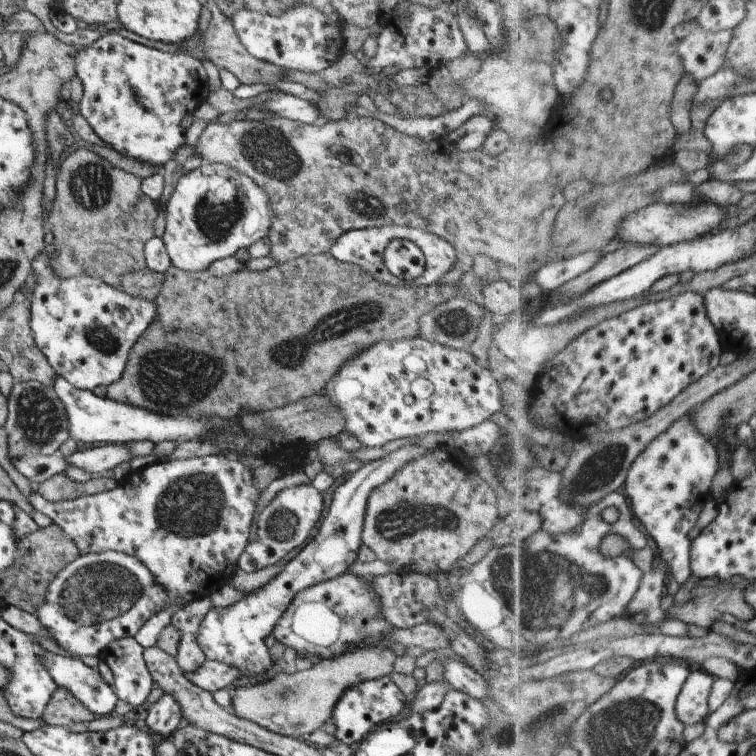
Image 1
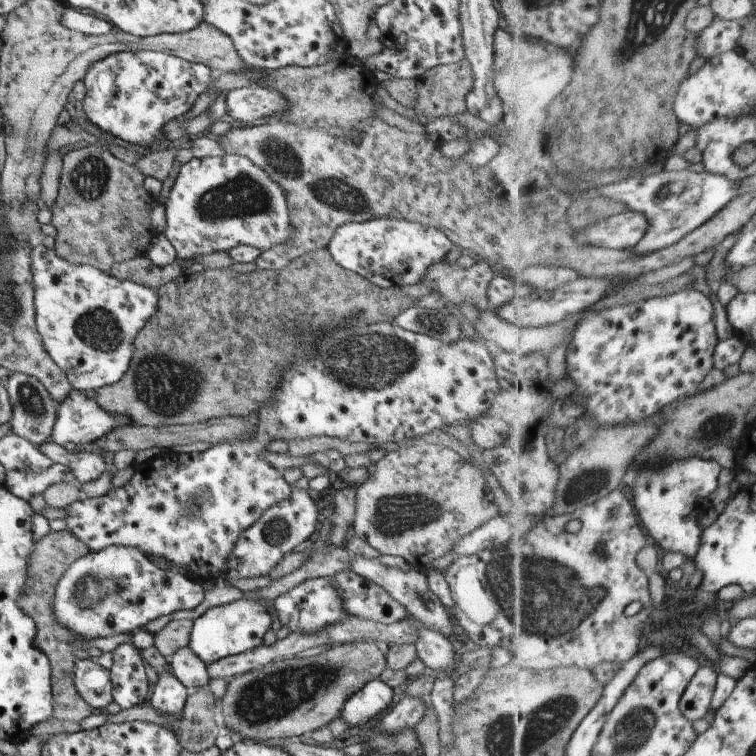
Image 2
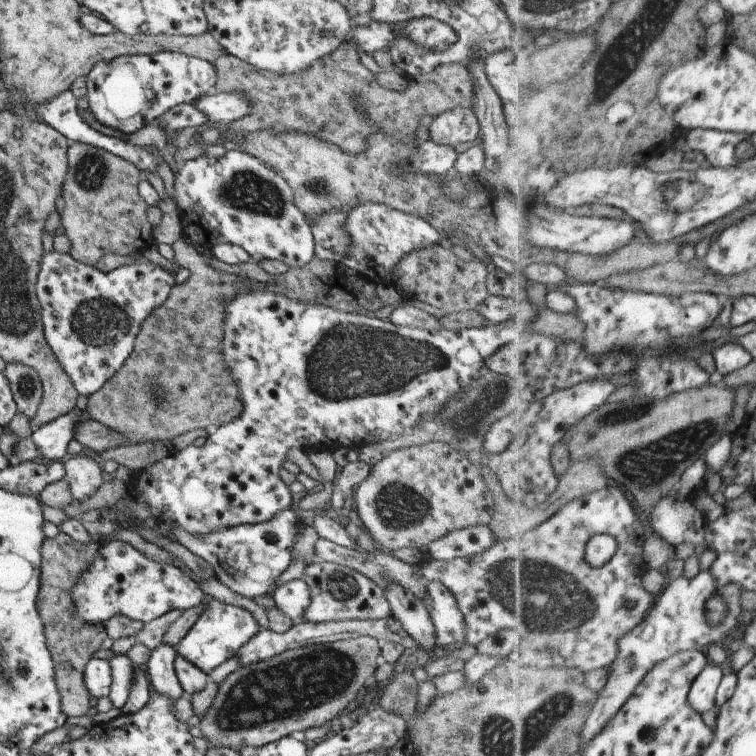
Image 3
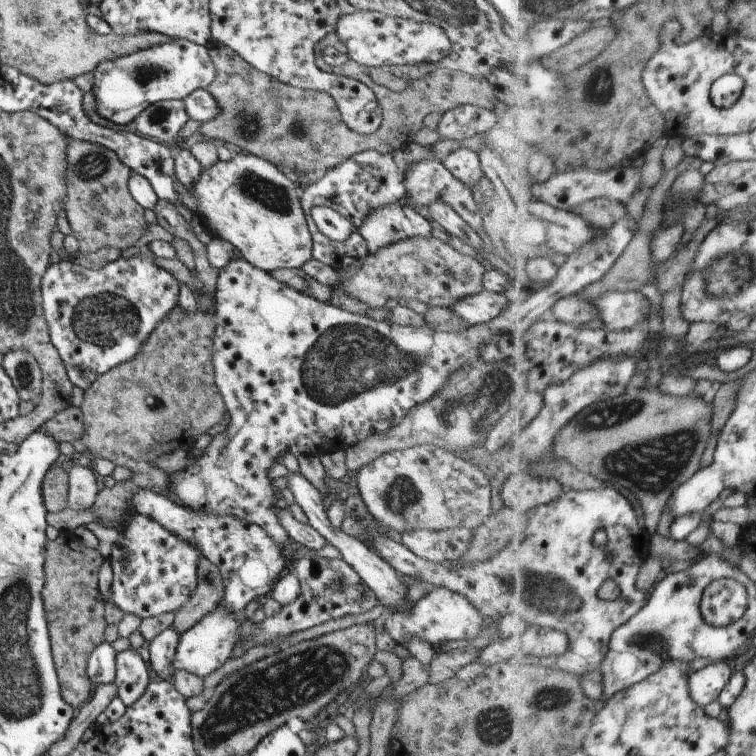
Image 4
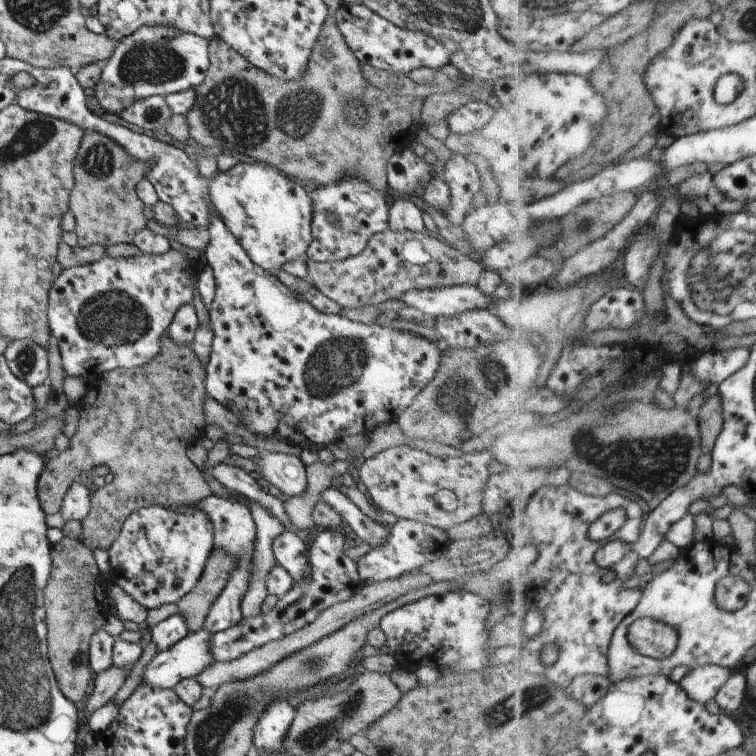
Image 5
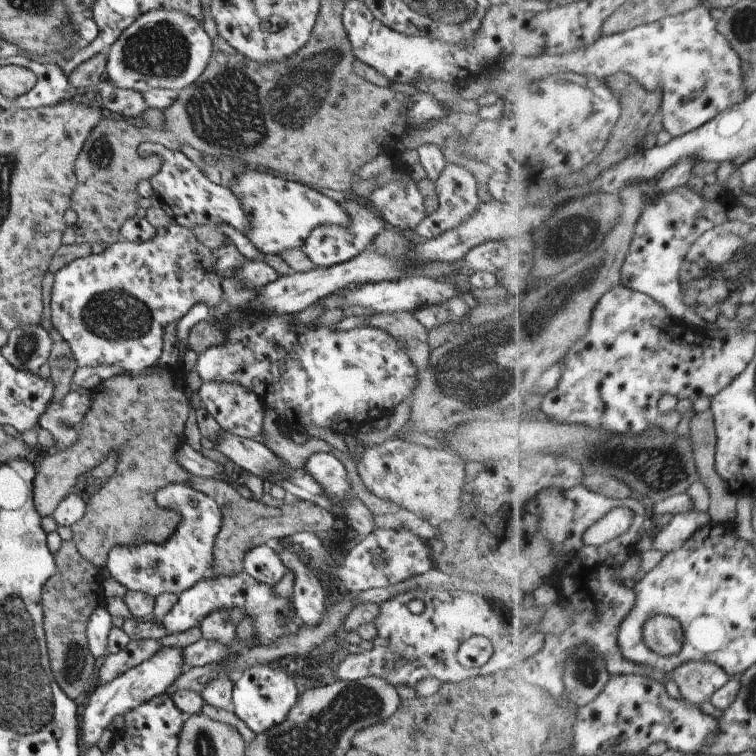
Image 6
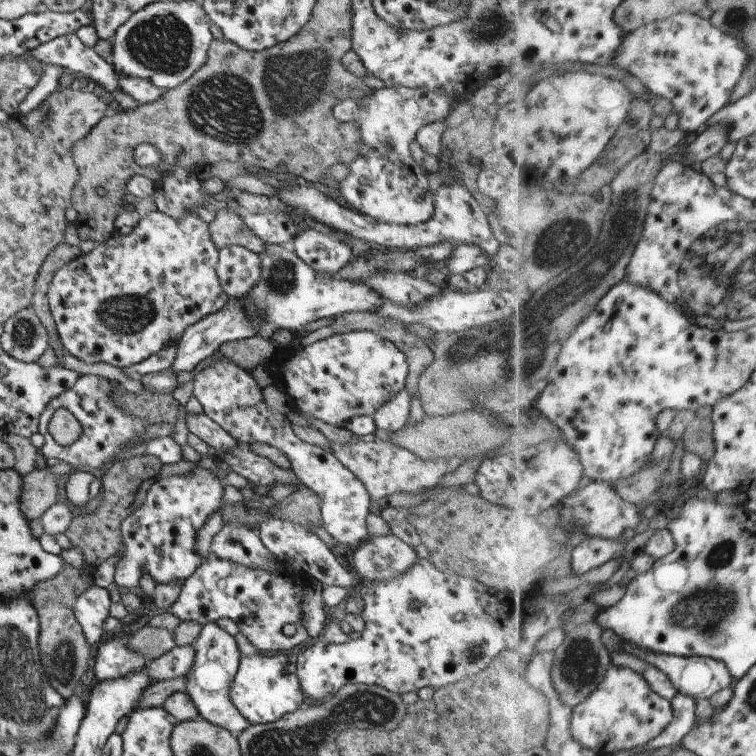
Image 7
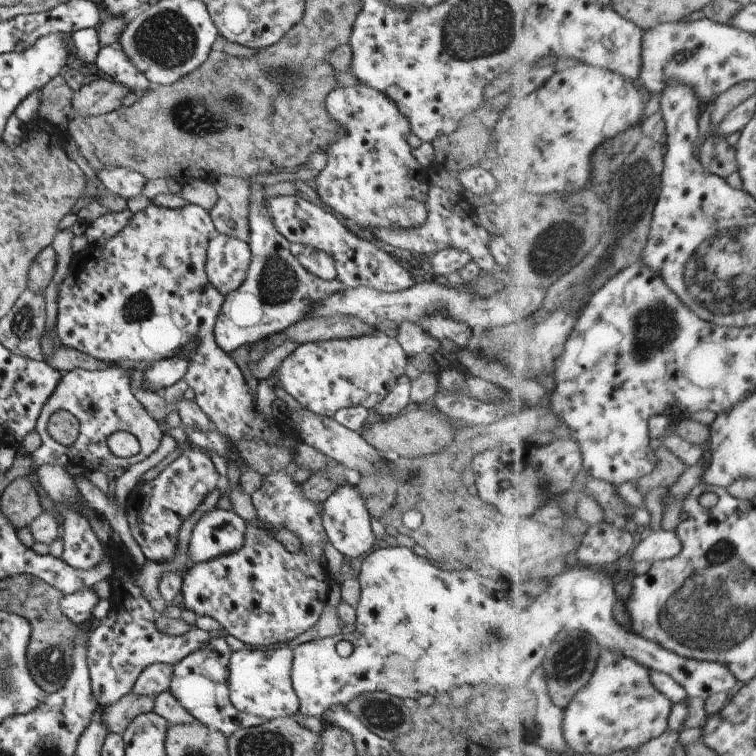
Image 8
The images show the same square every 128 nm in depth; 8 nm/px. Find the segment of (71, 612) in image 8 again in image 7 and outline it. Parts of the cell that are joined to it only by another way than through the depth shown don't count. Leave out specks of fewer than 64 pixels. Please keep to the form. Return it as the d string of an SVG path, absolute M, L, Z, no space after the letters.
M89 585L81 596L73 602L73 616L81 627L87 644L95 650L103 640L103 622L107 620L109 593L106 589Z

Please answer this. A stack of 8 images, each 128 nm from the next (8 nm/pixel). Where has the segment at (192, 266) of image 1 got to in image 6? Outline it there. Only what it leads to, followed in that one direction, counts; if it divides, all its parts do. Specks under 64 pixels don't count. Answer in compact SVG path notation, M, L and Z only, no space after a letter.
M248 166L246 170L235 174L233 182L229 182L229 186L225 188L229 189L229 194L233 194L233 198L237 198L243 214L249 220L249 230L241 234L264 255L281 254L285 250L301 248L307 233L315 226L321 224L337 224L345 228L349 226L347 212L334 198L325 197L296 180L287 180L269 172L261 172L254 166Z

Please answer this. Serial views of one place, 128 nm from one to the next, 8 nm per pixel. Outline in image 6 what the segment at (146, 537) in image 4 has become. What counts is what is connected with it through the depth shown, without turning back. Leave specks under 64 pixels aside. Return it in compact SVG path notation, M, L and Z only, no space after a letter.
M185 484L163 486L153 494L153 498L157 506L181 514L177 526L162 542L143 541L141 538L125 546L113 546L107 552L105 568L111 578L127 590L143 592L152 598L159 594L177 596L199 580L211 577L212 546L221 526L220 510L212 498Z

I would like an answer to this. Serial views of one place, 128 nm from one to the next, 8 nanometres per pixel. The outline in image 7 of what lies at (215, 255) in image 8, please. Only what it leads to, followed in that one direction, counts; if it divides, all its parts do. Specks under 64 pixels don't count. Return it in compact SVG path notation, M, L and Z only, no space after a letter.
M227 246L217 251L215 272L224 293L240 298L259 282L259 256L240 246Z

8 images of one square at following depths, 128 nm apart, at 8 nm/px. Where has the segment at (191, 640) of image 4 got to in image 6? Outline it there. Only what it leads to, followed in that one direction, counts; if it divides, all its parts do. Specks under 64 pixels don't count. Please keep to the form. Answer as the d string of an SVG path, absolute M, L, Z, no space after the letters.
M163 647L157 650L151 658L114 678L113 682L97 684L88 690L89 700L87 700L87 705L81 714L81 748L83 750L93 748L99 742L101 732L115 716L121 716L125 714L125 711L133 710L135 706L139 706L141 702L147 702L150 698L165 693L175 678L183 674L181 650L183 648Z

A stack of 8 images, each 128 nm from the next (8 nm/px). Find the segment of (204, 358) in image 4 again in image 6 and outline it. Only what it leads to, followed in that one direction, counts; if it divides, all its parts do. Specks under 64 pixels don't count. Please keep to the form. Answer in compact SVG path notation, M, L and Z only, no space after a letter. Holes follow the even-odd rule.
M175 367L161 368L157 372L149 370L145 374L117 374L89 389L89 408L81 422L74 426L77 433L75 442L67 450L49 452L49 455L42 457L35 465L35 476L32 480L33 506L40 517L51 516L59 502L70 493L79 474L89 470L90 465L97 464L99 458L105 458L107 450L111 452L119 448L119 462L115 474L109 476L101 487L96 488L85 503L85 511L81 518L70 526L75 549L81 558L91 562L97 569L105 566L107 552L113 546L125 546L141 538L143 541L162 542L177 526L181 514L157 506L153 494L169 484L185 484L192 488L189 484L191 474L185 472L173 458L173 454L177 454L177 449L184 442L183 426L189 411L189 399L183 394L185 380ZM143 523L148 527L142 529L142 533L136 533Z

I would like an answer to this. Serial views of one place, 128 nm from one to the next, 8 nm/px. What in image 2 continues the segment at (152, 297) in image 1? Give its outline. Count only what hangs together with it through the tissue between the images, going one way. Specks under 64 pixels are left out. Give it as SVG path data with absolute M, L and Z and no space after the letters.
M146 254L137 256L129 262L114 264L108 274L117 280L135 281L135 284L157 290L163 284L177 277L179 270L176 261L165 266L155 266Z

